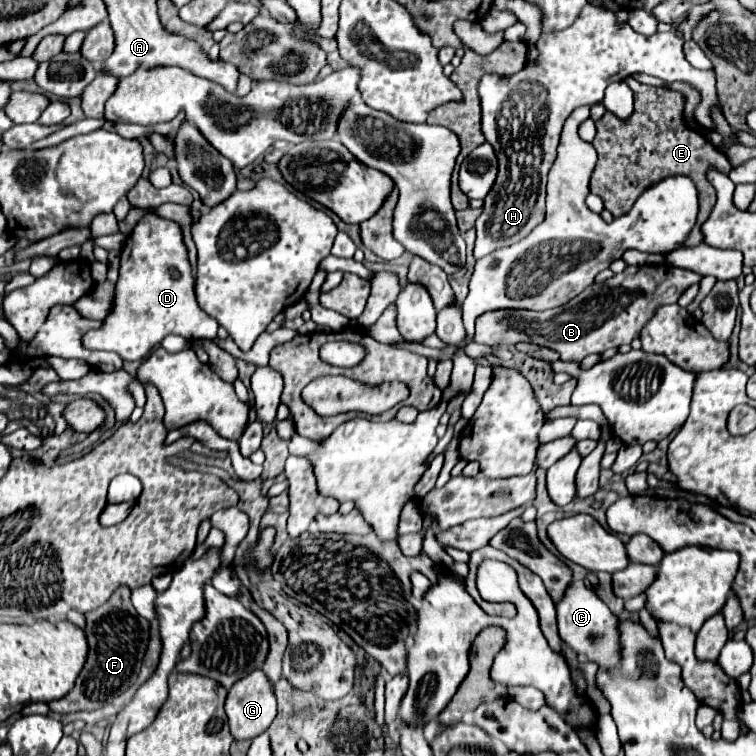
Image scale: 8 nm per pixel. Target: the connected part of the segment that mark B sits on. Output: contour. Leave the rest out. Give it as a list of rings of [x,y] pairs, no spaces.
[[[669,264],[659,266],[627,266],[621,274],[615,274],[611,280],[603,284],[591,284],[585,288],[577,298],[569,300],[565,306],[545,310],[545,312],[531,312],[531,310],[499,310],[499,312],[485,312],[477,318],[475,324],[475,342],[487,346],[499,344],[517,344],[517,342],[533,342],[539,346],[547,346],[561,354],[561,360],[575,360],[581,362],[585,356],[595,352],[605,352],[609,348],[619,348],[623,344],[631,344],[633,338],[639,338],[641,328],[645,322],[655,314],[655,310],[663,304],[675,304],[677,298],[693,284],[699,284],[701,274],[689,272],[683,268],[673,268]]]

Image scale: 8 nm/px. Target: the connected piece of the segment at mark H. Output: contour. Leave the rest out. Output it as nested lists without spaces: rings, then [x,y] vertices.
[[[587,4],[581,10],[579,18],[569,28],[565,28],[561,32],[543,34],[535,46],[539,50],[539,56],[535,60],[527,62],[527,66],[521,72],[517,72],[513,76],[485,74],[479,82],[479,98],[481,98],[481,108],[483,108],[483,134],[485,134],[485,140],[497,152],[499,176],[497,176],[495,186],[491,188],[491,192],[485,198],[483,214],[477,218],[475,258],[483,258],[501,246],[511,246],[511,244],[519,242],[537,224],[543,222],[547,174],[557,158],[559,134],[561,134],[561,128],[563,128],[567,116],[579,106],[591,106],[591,104],[601,102],[605,96],[605,88],[621,72],[625,72],[625,78],[629,78],[637,72],[645,72],[645,74],[657,76],[665,82],[687,82],[689,86],[693,86],[701,94],[701,102],[697,104],[697,108],[693,112],[695,122],[709,132],[717,130],[717,126],[711,118],[713,108],[721,110],[719,96],[715,90],[715,72],[693,68],[683,54],[683,38],[679,38],[675,32],[657,32],[655,36],[645,38],[645,36],[637,34],[629,24],[617,24],[617,18],[611,10],[593,8],[591,4]]]

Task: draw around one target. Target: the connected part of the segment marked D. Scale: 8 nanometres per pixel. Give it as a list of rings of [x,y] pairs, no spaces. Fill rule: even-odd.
[[[153,210],[145,212],[137,226],[133,228],[131,236],[125,242],[125,248],[121,252],[121,276],[115,290],[115,304],[111,314],[105,318],[103,326],[99,330],[89,330],[83,334],[81,342],[89,350],[109,350],[119,354],[123,360],[143,360],[167,334],[179,334],[193,340],[211,340],[217,336],[217,320],[207,316],[197,300],[195,300],[195,288],[191,278],[191,264],[187,258],[187,246],[183,242],[183,230],[177,222],[157,216]]]

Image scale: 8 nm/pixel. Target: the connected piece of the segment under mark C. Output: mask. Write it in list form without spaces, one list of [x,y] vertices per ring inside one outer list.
[[[573,580],[563,594],[563,600],[555,604],[557,628],[561,640],[571,646],[577,654],[585,654],[591,662],[599,666],[613,668],[619,664],[619,630],[617,616],[607,608],[607,604],[583,584],[583,580]]]

